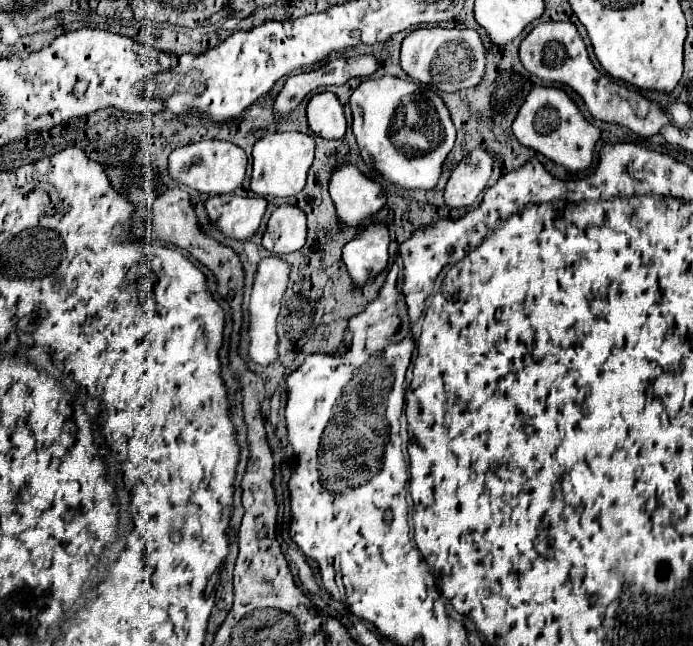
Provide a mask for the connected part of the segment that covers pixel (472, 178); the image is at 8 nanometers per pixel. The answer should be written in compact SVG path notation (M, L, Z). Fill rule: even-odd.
M473 149L451 173L445 187L445 203L449 207L467 207L487 187L493 171L493 157L487 149Z

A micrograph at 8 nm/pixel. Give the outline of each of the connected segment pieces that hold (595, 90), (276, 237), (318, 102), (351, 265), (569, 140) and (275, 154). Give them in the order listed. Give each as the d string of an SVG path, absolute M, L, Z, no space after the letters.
M549 21L549 23L539 23L521 43L519 47L519 57L525 69L545 81L559 81L569 87L573 87L585 101L587 109L591 115L599 121L609 121L617 125L629 127L635 135L641 137L653 137L659 133L663 125L669 123L669 117L665 111L659 107L659 103L645 99L639 89L621 85L613 77L603 75L597 71L589 59L587 47L571 21Z
M281 205L273 211L263 235L263 247L275 255L287 255L305 245L307 217L297 205Z
M323 91L311 97L307 105L309 127L319 137L341 139L347 131L347 119L343 115L343 107L335 93Z
M373 223L343 247L343 261L355 285L365 285L385 269L389 259L389 243L391 237L387 225Z
M533 87L521 105L517 119L513 121L513 133L519 143L543 153L553 163L569 169L571 173L583 173L593 163L593 149L599 139L597 127L593 127L569 93L559 87Z
M301 131L267 133L253 147L251 191L263 197L293 197L305 187L307 171L315 159L315 135Z

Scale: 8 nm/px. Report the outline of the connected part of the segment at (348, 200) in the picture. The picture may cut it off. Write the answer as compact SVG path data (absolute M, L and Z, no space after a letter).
M341 165L333 171L329 193L339 219L349 227L359 225L363 219L377 213L387 201L383 185L369 179L355 165Z

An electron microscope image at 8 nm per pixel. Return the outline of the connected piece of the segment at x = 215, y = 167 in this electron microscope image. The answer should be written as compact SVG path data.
M199 141L199 143L179 147L169 155L171 177L187 187L193 187L209 195L233 193L243 183L245 169L247 169L245 151L239 145L229 143L229 141Z

